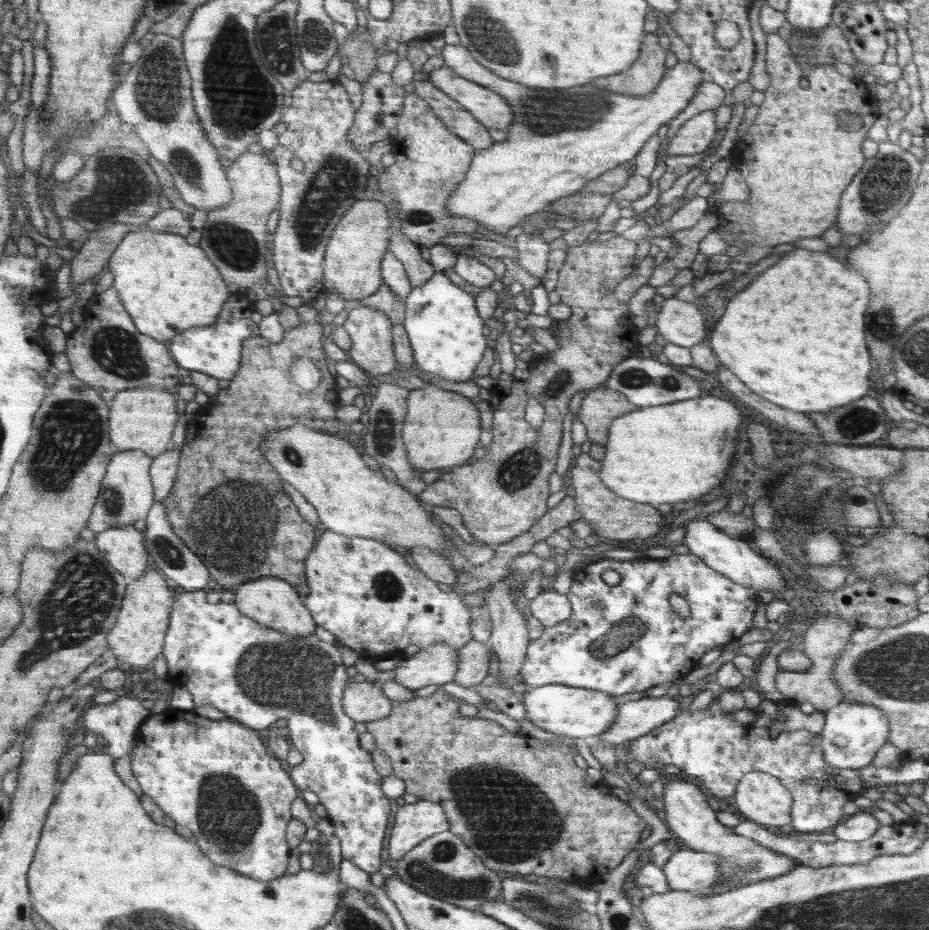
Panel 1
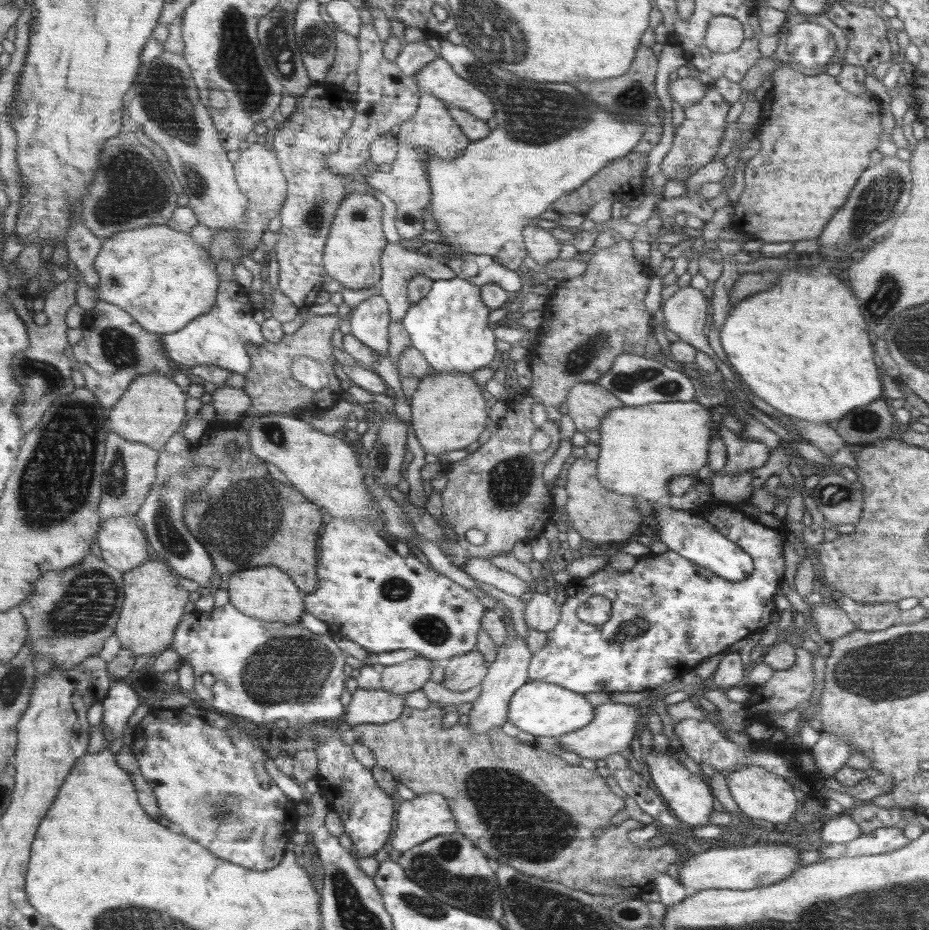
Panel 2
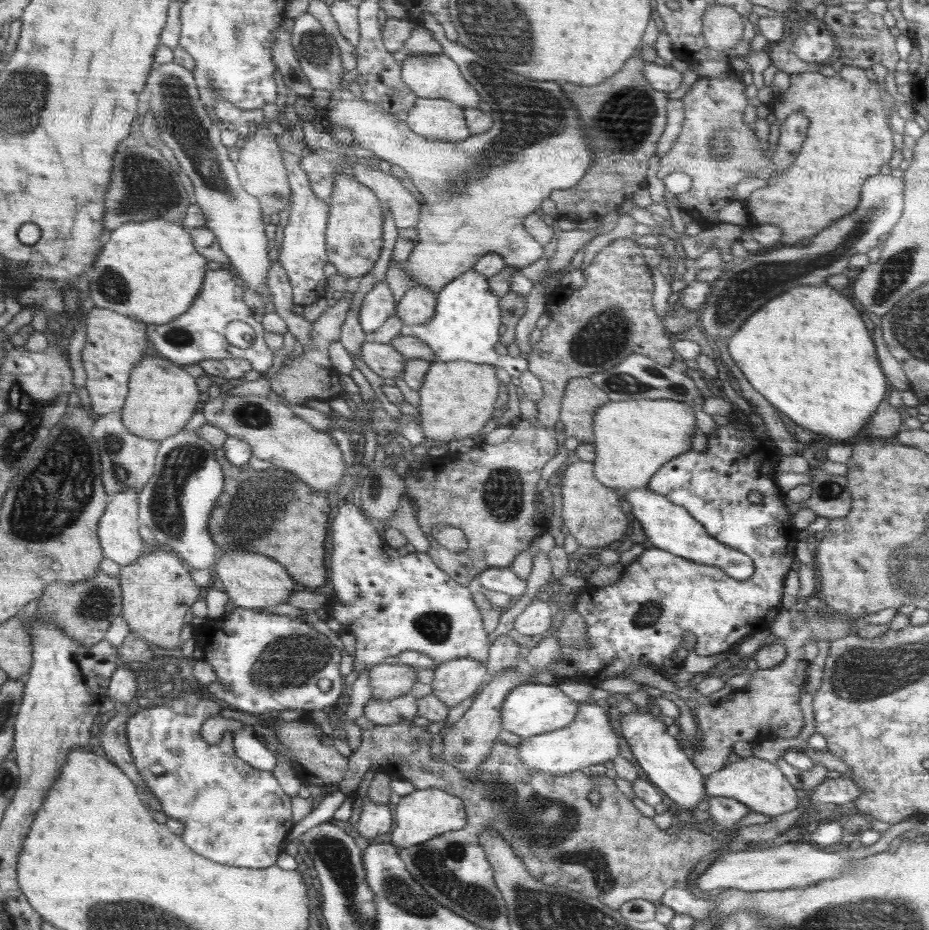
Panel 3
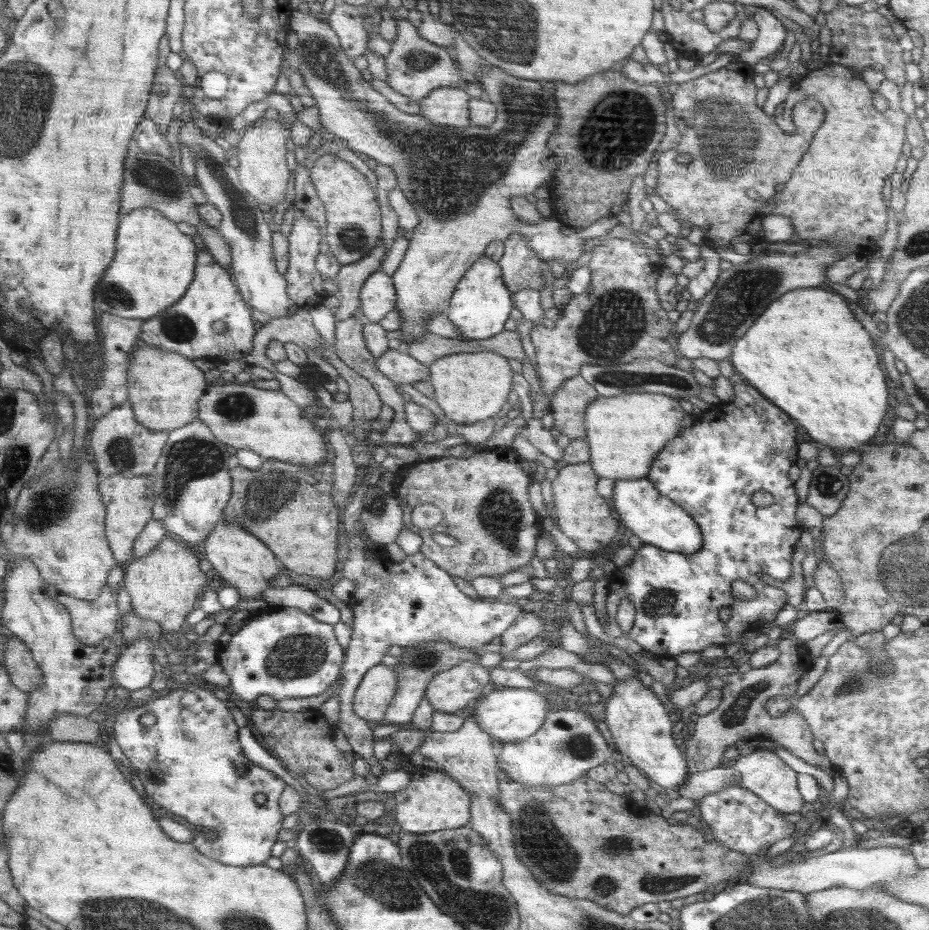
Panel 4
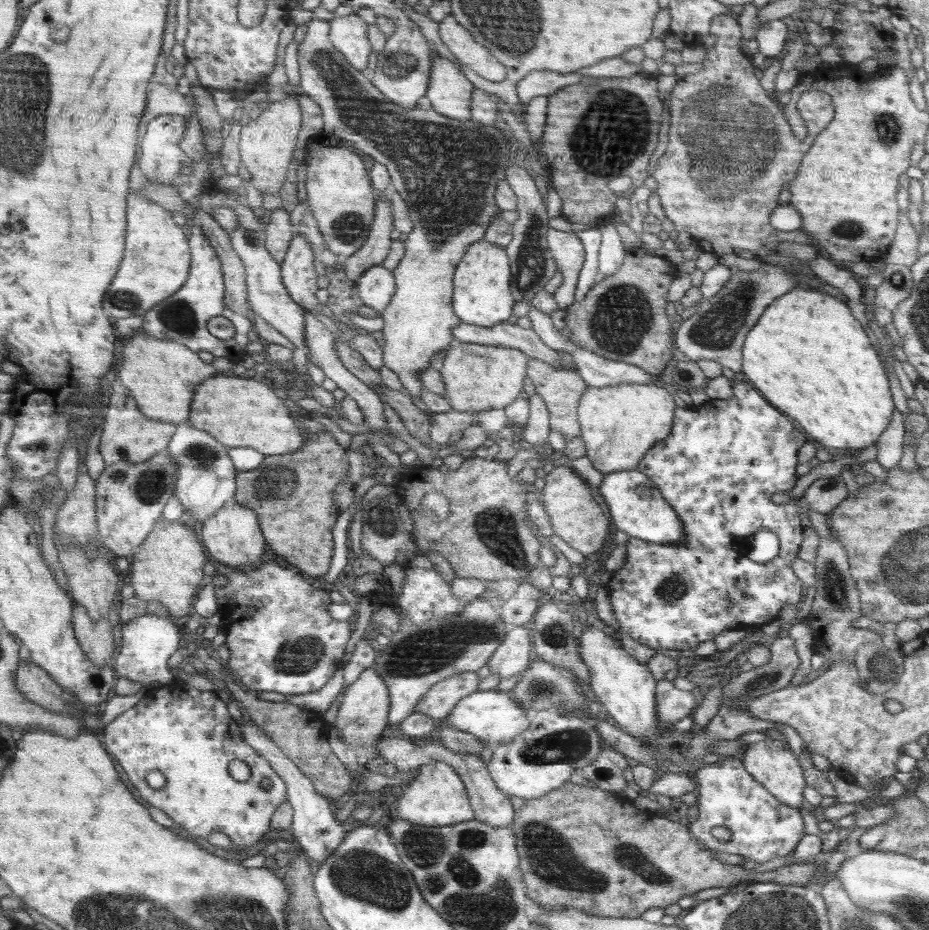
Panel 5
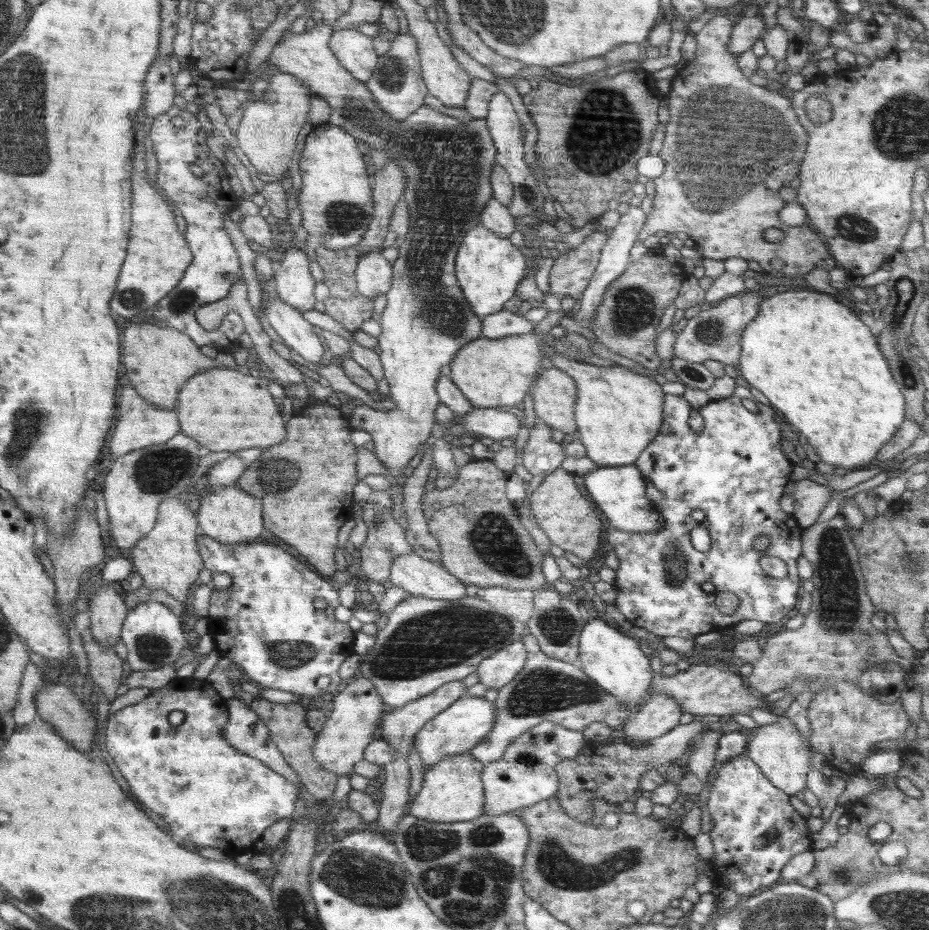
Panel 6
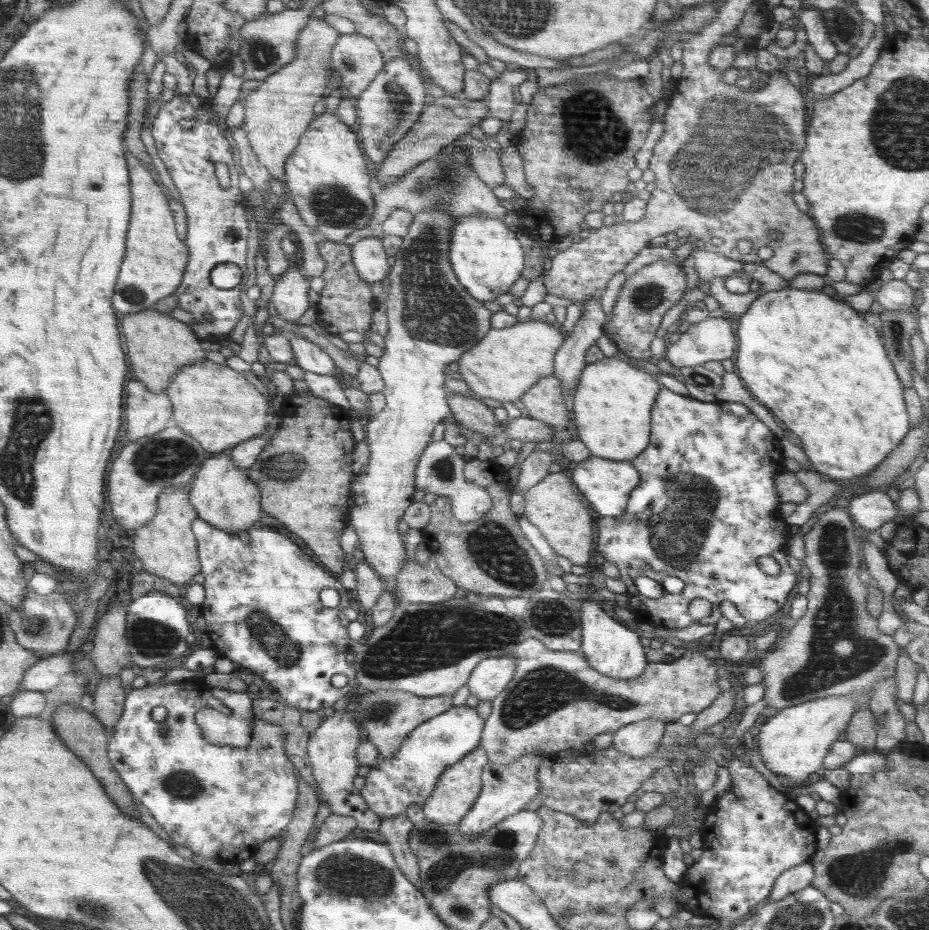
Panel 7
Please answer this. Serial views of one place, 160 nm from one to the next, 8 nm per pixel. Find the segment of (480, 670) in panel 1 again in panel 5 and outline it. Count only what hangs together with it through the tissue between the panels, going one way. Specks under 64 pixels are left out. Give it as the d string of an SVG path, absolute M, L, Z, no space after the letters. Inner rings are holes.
M459 672L440 681L416 704L415 712L439 721L451 714L464 697L475 693L481 680L475 672Z

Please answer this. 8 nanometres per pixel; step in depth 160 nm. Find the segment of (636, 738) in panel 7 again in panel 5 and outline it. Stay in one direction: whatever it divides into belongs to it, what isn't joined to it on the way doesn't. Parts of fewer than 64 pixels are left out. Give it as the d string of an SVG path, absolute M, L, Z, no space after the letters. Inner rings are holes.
M662 679L659 682L656 702L659 704L659 722L674 725L682 717L689 716L698 706L699 693L684 691L674 687L673 681Z

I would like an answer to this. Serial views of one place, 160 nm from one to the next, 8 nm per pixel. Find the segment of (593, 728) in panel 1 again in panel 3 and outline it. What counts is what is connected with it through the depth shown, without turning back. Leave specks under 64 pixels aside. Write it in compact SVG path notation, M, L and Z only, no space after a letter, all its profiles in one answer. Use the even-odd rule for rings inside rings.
M526 682L512 689L503 704L503 729L517 734L522 740L570 725L581 705L565 695L558 685Z

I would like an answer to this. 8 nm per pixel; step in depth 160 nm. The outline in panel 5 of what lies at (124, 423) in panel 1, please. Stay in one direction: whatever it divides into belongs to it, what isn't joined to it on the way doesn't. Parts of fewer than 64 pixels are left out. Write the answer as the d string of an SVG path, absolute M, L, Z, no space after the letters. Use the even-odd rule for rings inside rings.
M140 331L123 344L117 379L128 387L140 410L148 418L179 426L190 416L191 402L196 388L216 372L213 364L198 358L197 351L184 343L170 339L159 339Z

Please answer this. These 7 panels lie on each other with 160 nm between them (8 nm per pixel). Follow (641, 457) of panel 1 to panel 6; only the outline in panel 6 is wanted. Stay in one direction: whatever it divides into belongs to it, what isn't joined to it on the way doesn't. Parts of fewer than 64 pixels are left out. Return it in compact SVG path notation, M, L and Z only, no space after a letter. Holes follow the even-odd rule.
M506 309L481 318L481 337L501 339L533 332L535 324ZM559 353L551 359L554 368L566 371L578 383L578 400L575 402L575 422L578 424L578 430L575 437L585 447L587 457L600 467L633 465L663 428L663 402L666 400L666 394L662 392L661 384L650 380L649 373L627 370L617 364L611 367L590 365Z

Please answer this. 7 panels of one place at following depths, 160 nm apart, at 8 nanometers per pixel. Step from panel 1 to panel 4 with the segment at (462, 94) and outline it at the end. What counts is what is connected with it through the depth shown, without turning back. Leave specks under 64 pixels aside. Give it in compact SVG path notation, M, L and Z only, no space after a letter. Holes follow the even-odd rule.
M388 5L380 7L381 10L378 14L384 10L388 11L390 17L398 25L398 34L391 42L390 52L385 56L388 79L386 83L392 90L416 102L422 101L428 97L428 94L440 88L462 88L462 90L466 90L469 82L462 79L454 67L454 61L444 47L419 36L418 27L412 26L407 19L398 16L394 7Z

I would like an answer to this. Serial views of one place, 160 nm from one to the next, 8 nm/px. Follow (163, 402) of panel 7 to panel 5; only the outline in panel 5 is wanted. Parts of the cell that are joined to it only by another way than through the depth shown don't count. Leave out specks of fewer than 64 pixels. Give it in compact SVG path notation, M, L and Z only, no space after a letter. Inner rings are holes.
M120 380L112 384L112 394L108 412L104 418L103 434L100 440L100 454L104 459L106 467L116 465L118 462L130 462L130 464L140 464L156 454L163 453L175 437L177 426L174 423L160 422L158 419L148 418L140 410L135 398L127 386Z

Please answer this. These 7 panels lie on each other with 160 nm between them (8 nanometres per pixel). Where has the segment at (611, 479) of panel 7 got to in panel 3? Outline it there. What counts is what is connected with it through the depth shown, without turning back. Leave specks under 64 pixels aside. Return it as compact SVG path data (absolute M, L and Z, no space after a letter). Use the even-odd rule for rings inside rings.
M636 489L625 492L625 498L632 507L632 516L640 522L647 540L652 542L654 547L667 550L688 561L716 566L736 580L747 580L755 573L755 564L751 555L744 554L743 551L732 548L720 542L719 539L712 538L703 523L664 495L656 494L655 491L648 489Z

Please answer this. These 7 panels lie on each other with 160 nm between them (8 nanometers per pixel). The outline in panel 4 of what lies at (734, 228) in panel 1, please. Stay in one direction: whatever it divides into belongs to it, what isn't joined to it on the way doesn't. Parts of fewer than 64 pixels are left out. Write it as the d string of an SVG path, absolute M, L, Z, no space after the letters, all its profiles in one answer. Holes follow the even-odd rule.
M828 62L810 68L810 72L804 75L804 79L798 84L793 84L789 95L784 101L784 110L782 113L775 114L775 123L784 131L792 132L792 118L790 110L792 106L798 104L802 99L810 97L816 99L825 110L824 124L816 132L810 150L804 154L802 162L794 170L792 178L784 184L784 190L778 192L776 198L776 208L772 210L774 214L788 214L788 218L794 224L794 232L804 240L821 240L823 242L838 242L848 244L854 240L864 240L864 246L876 244L878 238L884 234L888 216L886 216L886 202L882 196L882 188L886 178L894 172L904 140L906 140L906 122L909 116L902 112L900 108L900 98L896 82L885 79L876 92L880 93L882 98L888 100L888 110L878 112L872 103L873 92L862 80L861 72L852 67L844 67L841 64Z

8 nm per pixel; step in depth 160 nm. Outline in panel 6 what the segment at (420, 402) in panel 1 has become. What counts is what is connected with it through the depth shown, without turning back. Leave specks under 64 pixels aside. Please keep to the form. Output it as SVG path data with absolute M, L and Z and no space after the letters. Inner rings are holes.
M533 332L510 335L501 339L480 337L458 351L450 364L450 380L464 393L475 408L521 406L532 380L542 364L544 350Z

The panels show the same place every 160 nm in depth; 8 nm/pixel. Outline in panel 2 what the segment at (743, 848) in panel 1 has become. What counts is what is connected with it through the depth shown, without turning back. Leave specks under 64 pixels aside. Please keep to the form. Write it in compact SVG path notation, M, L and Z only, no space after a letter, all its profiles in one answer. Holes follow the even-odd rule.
M652 750L646 756L646 762L644 763L649 769L651 778L654 781L654 784L659 790L659 794L664 796L664 800L668 803L668 806L674 812L674 816L678 818L685 826L688 828L700 828L701 826L706 826L710 824L708 822L708 816L714 812L712 810L712 794L706 786L706 782L702 780L700 773L692 774L688 772L678 758L675 757L675 754L672 752L666 752L663 754L656 753Z

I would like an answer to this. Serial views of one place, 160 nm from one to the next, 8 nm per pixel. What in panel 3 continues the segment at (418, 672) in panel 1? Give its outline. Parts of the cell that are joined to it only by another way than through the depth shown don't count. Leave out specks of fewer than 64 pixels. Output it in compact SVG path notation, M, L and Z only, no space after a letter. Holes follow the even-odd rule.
M404 663L379 664L369 670L370 686L372 687L371 700L392 700L393 698L410 693L413 684L418 681L416 671Z

